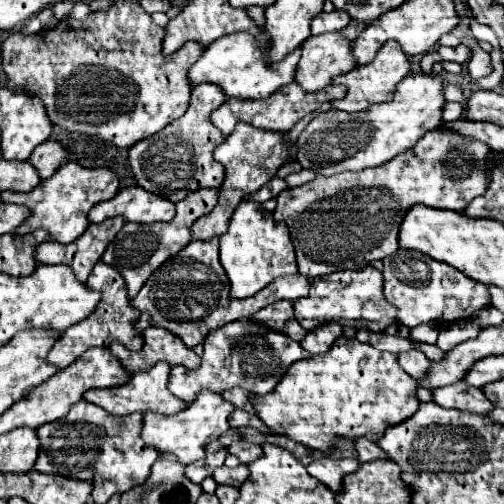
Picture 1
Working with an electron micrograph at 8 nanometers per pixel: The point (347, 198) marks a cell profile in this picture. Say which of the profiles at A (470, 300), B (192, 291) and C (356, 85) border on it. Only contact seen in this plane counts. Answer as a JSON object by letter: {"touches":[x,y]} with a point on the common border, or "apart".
{"A":{"touches":[390,255]},"B":{"touches":[304,275]},"C":"apart"}

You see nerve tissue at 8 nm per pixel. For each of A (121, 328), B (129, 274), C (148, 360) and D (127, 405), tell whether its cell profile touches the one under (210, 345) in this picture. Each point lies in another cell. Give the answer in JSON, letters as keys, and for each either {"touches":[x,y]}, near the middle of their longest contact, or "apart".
{"A":"apart","B":"apart","C":{"touches":[188,368]},"D":{"touches":[170,390]}}

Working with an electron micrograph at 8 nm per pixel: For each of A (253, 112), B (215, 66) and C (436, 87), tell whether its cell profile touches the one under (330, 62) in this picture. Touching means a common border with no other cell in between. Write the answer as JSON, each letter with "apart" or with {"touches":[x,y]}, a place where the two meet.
{"A":{"touches":[308,91]},"B":{"touches":[296,64]},"C":"apart"}

